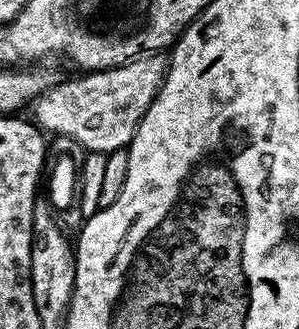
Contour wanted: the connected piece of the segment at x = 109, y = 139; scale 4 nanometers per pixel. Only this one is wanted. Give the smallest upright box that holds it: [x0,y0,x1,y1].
[33,53,168,153]

